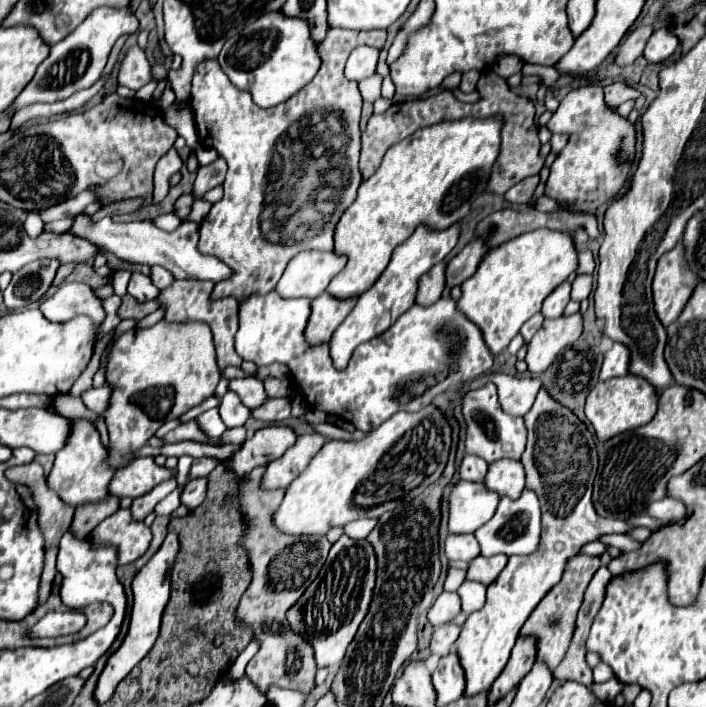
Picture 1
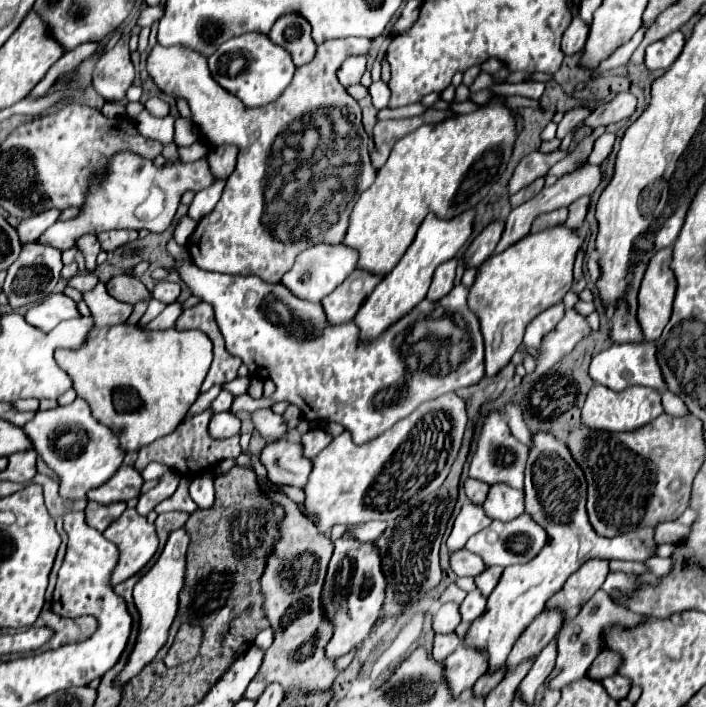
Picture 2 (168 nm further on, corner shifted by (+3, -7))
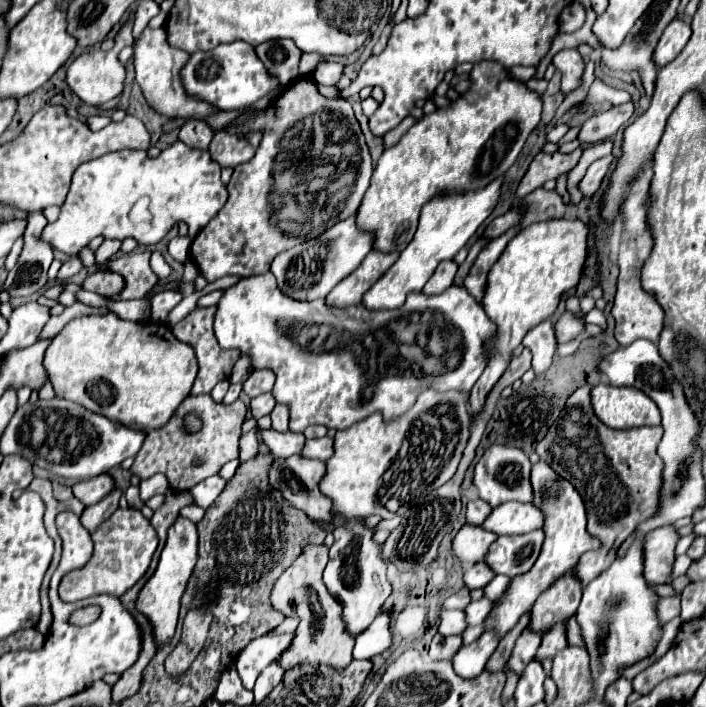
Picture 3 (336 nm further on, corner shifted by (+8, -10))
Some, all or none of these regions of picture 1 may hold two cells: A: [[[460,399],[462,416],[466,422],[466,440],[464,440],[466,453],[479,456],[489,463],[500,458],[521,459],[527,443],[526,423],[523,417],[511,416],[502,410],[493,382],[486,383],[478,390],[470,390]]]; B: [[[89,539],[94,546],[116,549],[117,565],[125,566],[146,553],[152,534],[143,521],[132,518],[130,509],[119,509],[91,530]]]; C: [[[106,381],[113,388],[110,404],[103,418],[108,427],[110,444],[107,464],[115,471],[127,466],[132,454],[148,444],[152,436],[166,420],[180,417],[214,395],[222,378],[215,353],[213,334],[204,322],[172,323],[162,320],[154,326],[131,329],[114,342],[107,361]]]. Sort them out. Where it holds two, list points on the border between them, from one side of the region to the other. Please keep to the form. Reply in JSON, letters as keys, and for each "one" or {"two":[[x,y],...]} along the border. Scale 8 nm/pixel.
{"A":"one","B":"one","C":"one"}

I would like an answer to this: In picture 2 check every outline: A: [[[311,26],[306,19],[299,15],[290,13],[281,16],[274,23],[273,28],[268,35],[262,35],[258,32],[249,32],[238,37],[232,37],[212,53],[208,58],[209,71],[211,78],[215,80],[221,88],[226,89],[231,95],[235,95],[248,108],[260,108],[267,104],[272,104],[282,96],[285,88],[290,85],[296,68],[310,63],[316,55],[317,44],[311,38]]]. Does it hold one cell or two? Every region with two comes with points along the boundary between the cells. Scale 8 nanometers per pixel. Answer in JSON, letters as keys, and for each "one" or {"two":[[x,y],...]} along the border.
{"A":{"two":[[268,35],[272,41],[281,45],[290,54],[296,67]]}}

